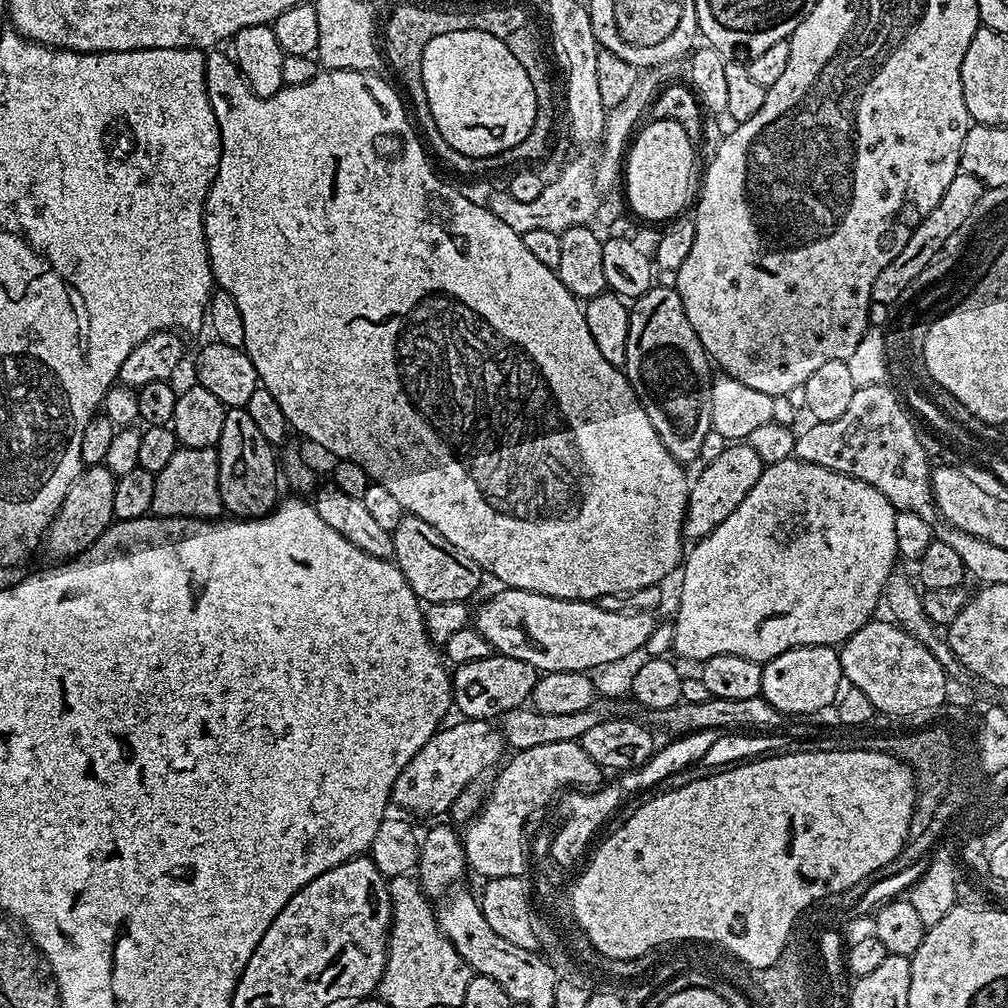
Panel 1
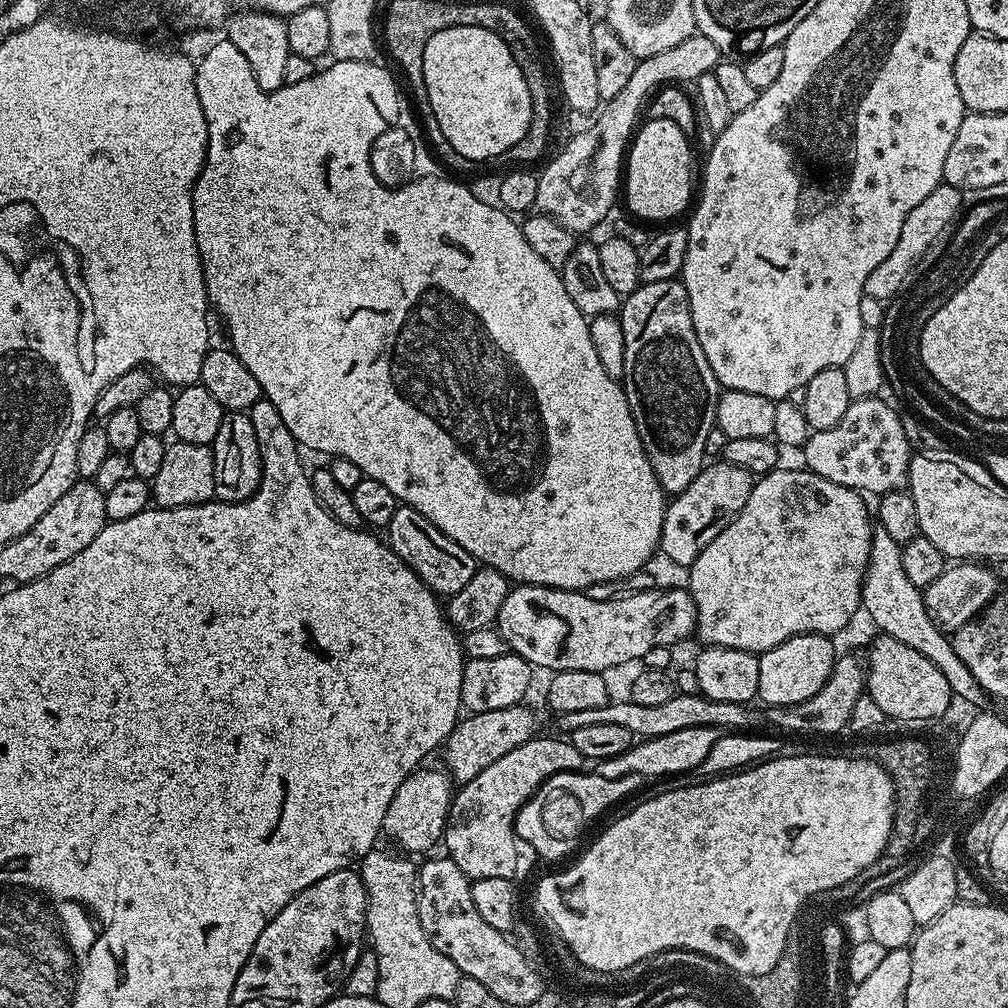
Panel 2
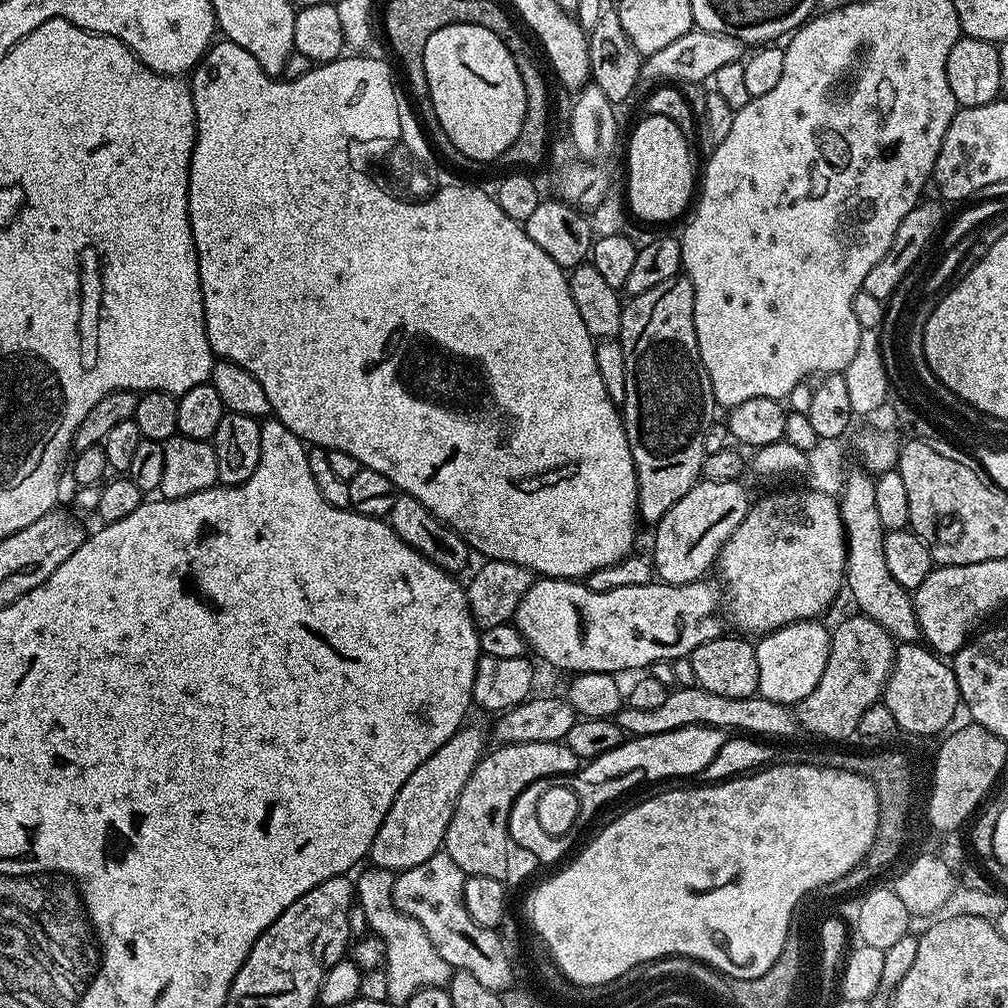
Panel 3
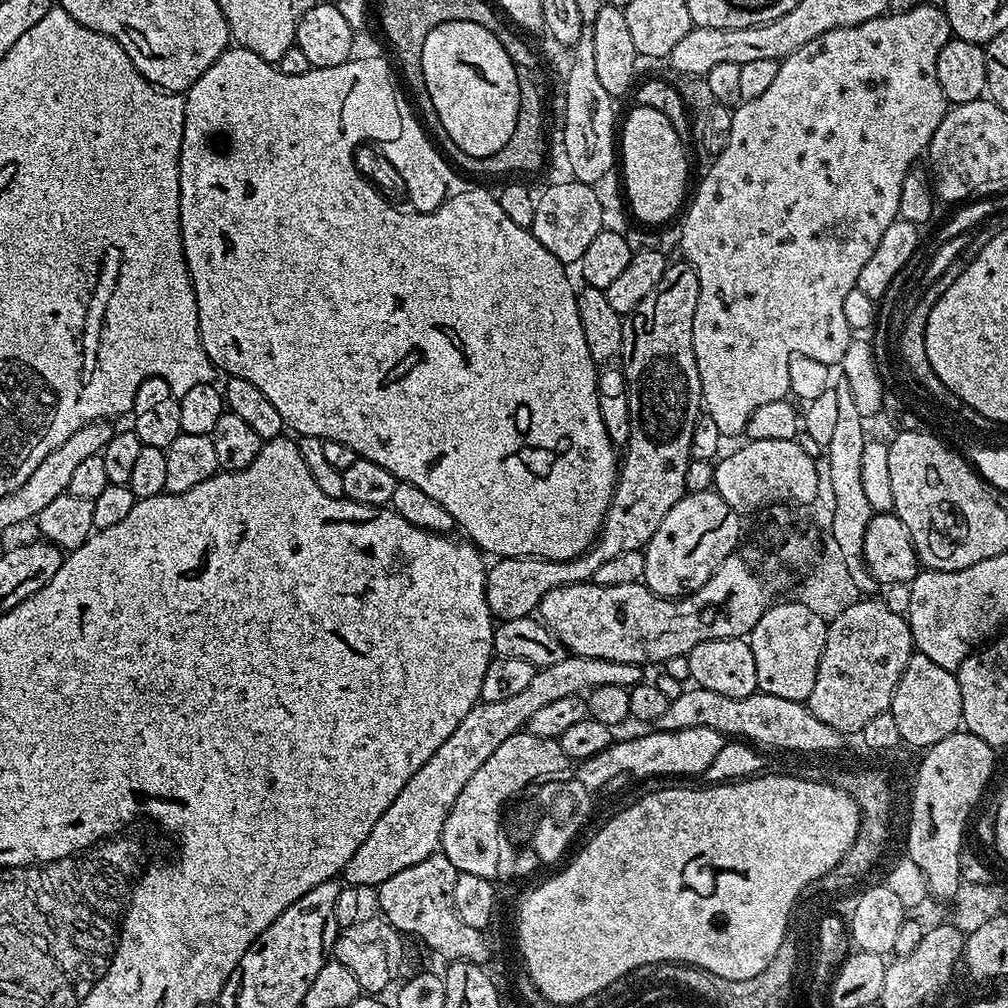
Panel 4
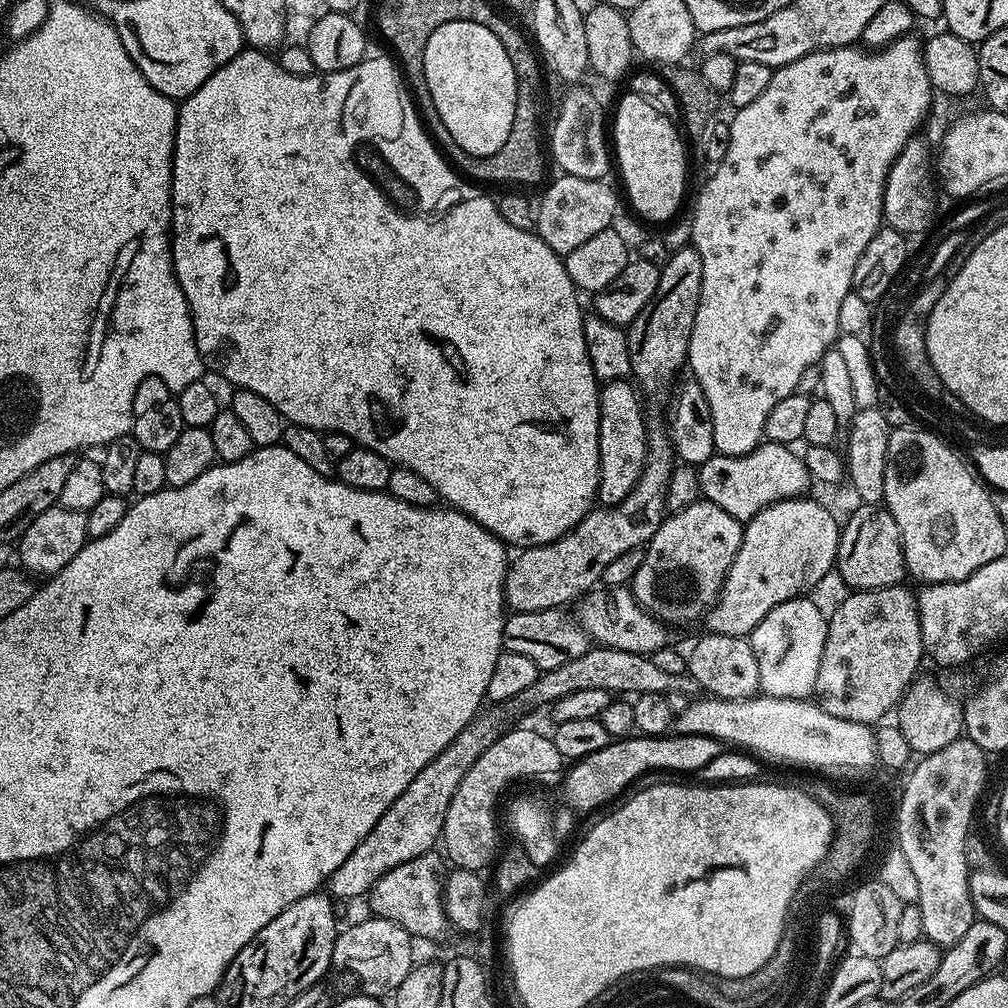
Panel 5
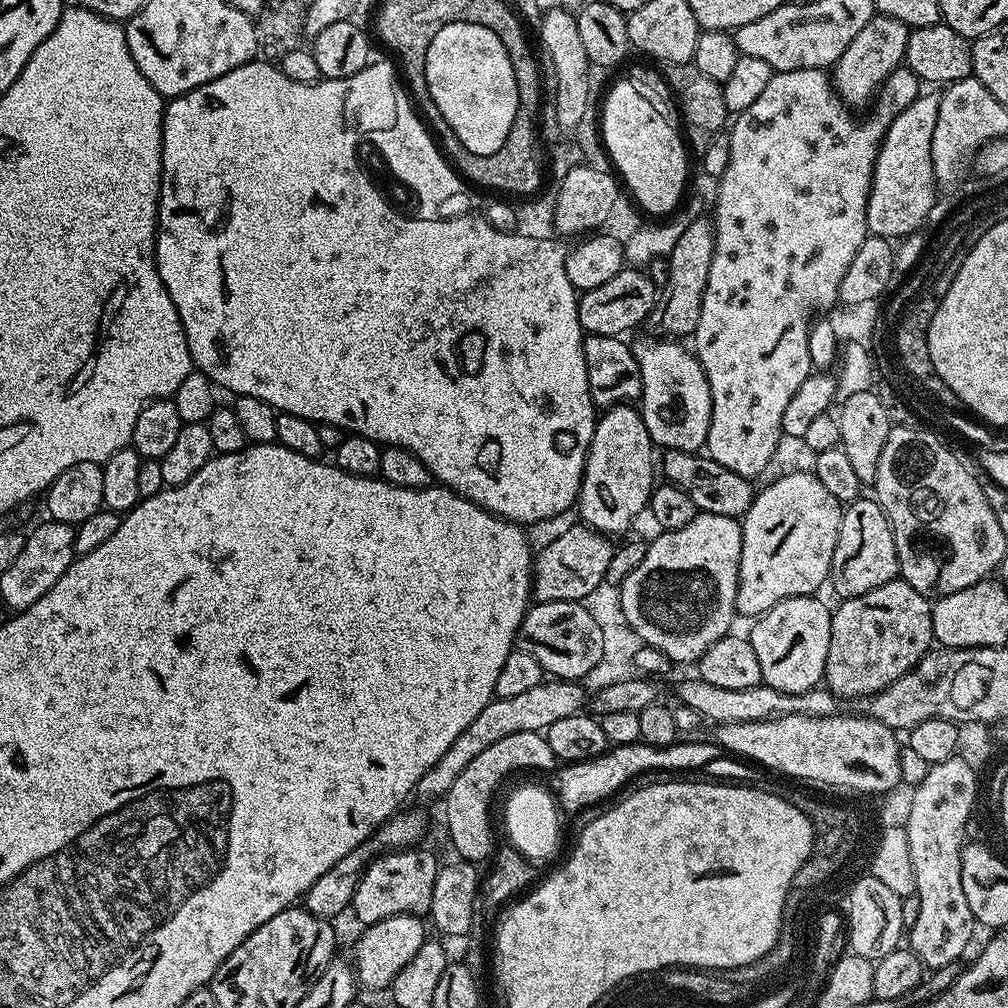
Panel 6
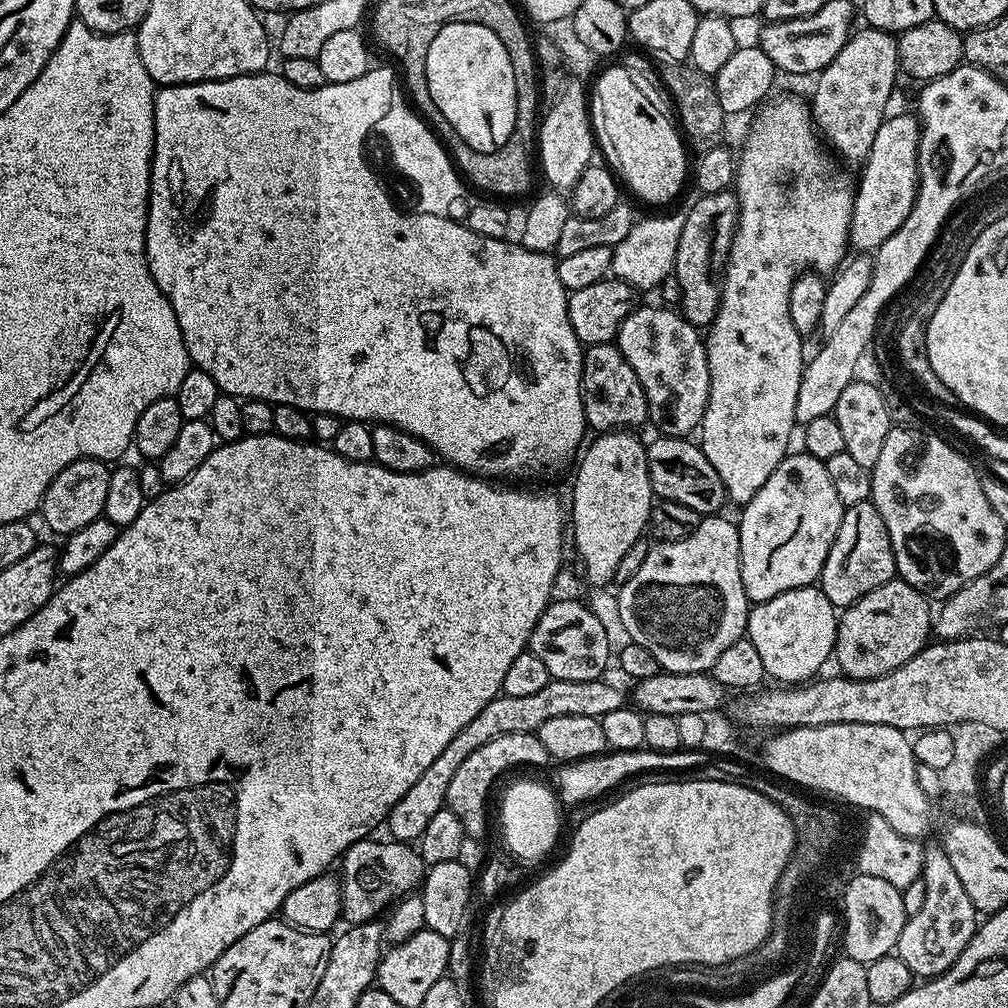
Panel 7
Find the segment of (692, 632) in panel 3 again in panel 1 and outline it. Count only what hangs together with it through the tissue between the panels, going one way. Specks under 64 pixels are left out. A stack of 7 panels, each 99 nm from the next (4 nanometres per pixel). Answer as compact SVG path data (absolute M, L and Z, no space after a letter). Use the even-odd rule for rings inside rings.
M505 587L504 592L496 592L480 609L475 609L474 612L474 627L480 631L482 638L486 638L486 642L490 642L490 646L499 655L509 656L510 658L518 658L522 662L526 662L530 666L536 668L537 673L543 674L546 672L587 672L588 668L592 666L601 665L602 662L613 661L618 658L623 658L626 654L631 654L634 650L645 647L648 639L651 636L651 632L655 630L658 620L651 611L622 611L615 612L614 610L602 610L599 608L596 602L589 602L587 600L559 600L553 596L547 596L546 594L538 594L537 592L531 592L530 590L522 590L521 588Z

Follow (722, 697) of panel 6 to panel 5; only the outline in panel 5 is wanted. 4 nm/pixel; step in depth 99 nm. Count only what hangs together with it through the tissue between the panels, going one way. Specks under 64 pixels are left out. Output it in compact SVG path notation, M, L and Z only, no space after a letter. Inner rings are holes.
M592 646L586 654L563 666L543 671L522 694L515 697L512 706L518 710L528 710L532 706L545 706L556 703L558 698L565 697L577 690L602 689L622 696L636 696L642 693L680 692L689 696L699 693L697 682L688 673L667 674L654 665L651 657L634 654L632 651L622 651L606 646Z

